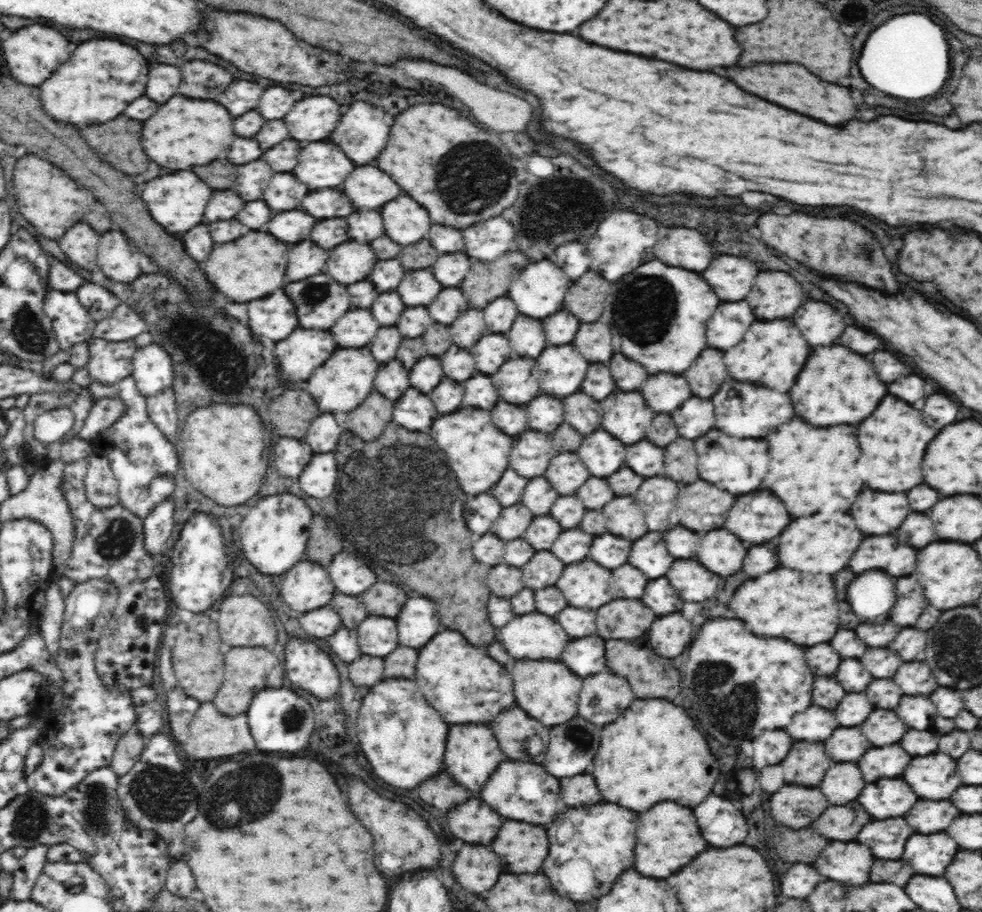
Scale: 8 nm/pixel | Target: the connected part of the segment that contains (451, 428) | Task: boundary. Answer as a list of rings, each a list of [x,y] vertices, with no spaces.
[[[464,408],[460,412],[440,416],[432,424],[432,438],[446,452],[448,464],[454,470],[458,484],[462,484],[460,488],[472,496],[488,492],[500,480],[502,472],[508,468],[508,454],[514,442],[492,424],[490,412],[478,408]]]

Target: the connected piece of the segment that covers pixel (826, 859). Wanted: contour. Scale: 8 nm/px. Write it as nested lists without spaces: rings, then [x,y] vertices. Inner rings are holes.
[[[832,842],[816,858],[814,868],[830,880],[860,886],[868,882],[872,864],[874,856],[868,846],[856,842]]]

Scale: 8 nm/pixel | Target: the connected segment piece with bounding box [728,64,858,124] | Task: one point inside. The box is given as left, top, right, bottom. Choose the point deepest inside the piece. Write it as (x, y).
(793, 87)

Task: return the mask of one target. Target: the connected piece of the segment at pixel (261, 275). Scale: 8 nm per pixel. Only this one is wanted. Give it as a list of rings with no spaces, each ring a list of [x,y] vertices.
[[[248,232],[234,242],[214,246],[212,254],[200,265],[205,277],[211,286],[216,286],[216,290],[224,292],[234,302],[250,302],[256,298],[264,298],[284,286],[286,262],[288,254],[284,242],[266,232]]]

